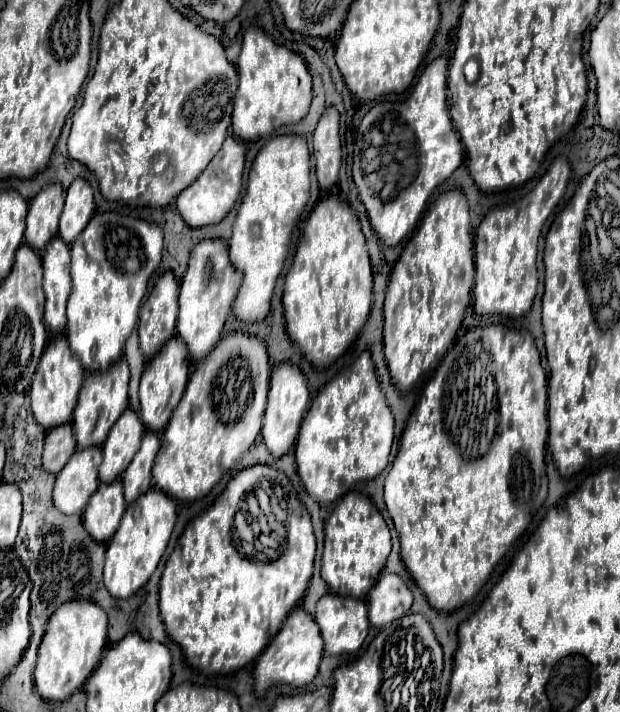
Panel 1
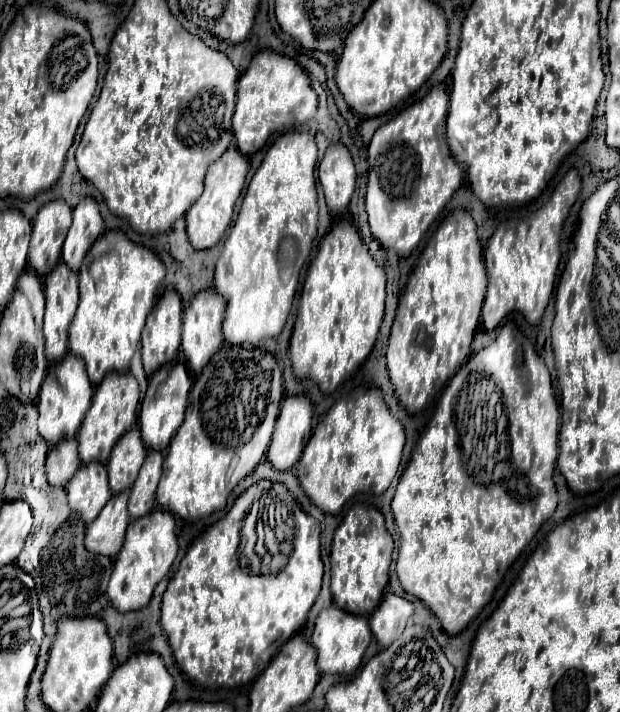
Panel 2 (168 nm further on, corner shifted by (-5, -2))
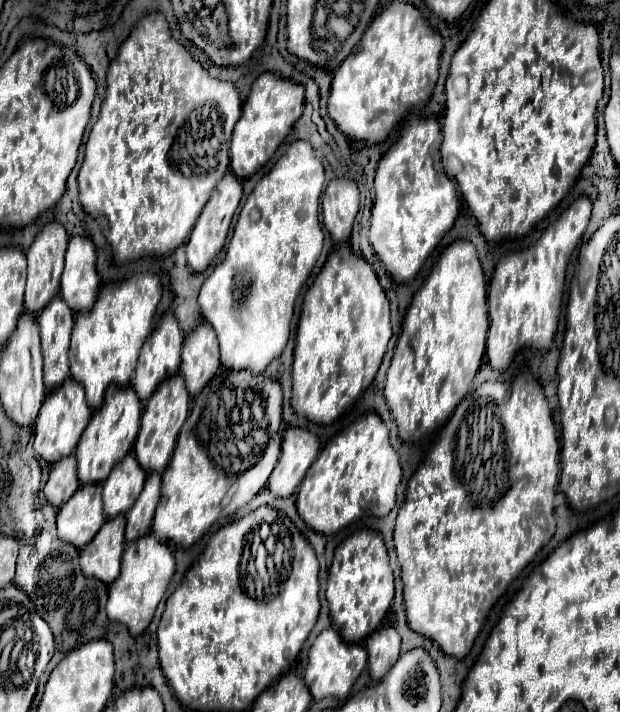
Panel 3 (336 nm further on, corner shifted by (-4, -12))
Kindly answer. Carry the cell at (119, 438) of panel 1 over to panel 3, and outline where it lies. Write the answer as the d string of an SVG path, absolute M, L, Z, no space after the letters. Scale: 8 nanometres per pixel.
M128 452L120 464L110 472L108 480L104 480L104 514L106 518L112 518L120 512L128 512L136 498L140 496L144 488L146 472L140 468L136 456Z

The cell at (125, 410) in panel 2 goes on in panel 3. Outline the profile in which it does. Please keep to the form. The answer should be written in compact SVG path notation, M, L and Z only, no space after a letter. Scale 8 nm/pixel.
M112 386L106 392L102 406L96 410L96 414L92 414L92 420L86 426L76 448L80 484L96 484L108 478L112 468L130 452L136 440L136 432L140 430L140 416L142 416L142 402L132 386L124 388Z

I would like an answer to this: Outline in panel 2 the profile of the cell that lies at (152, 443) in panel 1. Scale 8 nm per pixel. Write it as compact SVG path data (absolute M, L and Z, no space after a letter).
M149 450L145 464L137 476L137 482L131 488L131 498L129 498L131 518L141 518L149 514L149 510L155 510L155 492L161 480L161 464L163 464L163 454L157 450Z

